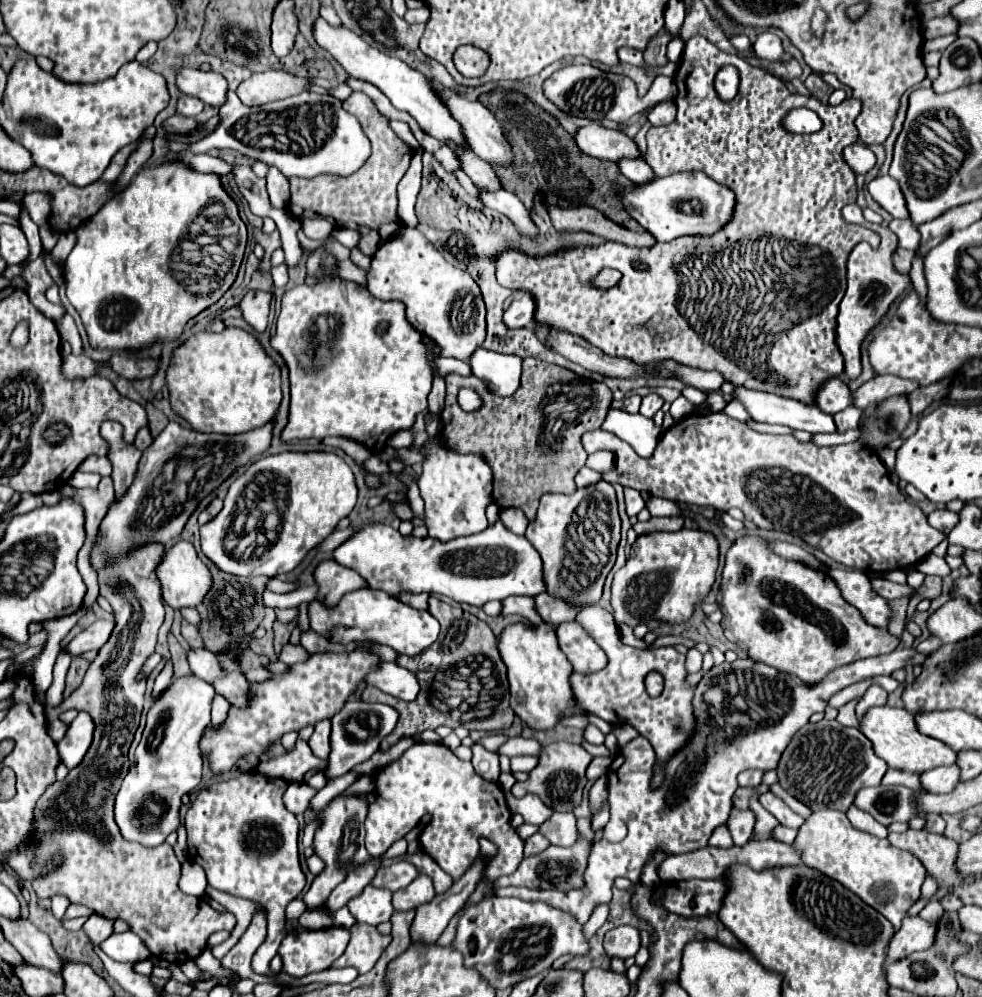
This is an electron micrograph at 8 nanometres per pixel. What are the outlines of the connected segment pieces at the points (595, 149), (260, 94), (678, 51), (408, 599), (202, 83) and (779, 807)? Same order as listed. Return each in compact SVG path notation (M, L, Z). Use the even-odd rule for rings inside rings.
M600 123L580 127L574 135L576 145L590 157L618 161L624 157L642 157L636 143L622 131L606 129Z
M264 71L264 73L252 73L250 79L242 81L236 89L236 95L244 105L256 107L298 95L306 87L308 81L304 81L302 77L294 77L286 71Z
M672 39L672 43L668 45L668 51L666 51L668 61L678 63L680 61L680 55L682 55L682 49L684 49L684 41L682 39Z
M400 593L400 597L396 597L398 601L404 601L406 605L414 607L414 609L426 609L428 607L428 593Z
M180 67L176 73L176 85L182 93L198 97L200 101L214 107L220 107L226 101L226 79L214 71Z
M764 793L760 795L760 803L762 807L772 813L780 825L784 827L792 827L792 829L798 829L806 819L800 817L798 813L794 813L780 797L774 795L774 793Z

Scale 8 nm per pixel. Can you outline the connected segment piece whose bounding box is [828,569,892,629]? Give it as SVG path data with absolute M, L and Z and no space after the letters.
M830 569L828 575L836 581L842 597L860 611L866 623L870 623L872 627L888 629L888 623L892 619L890 603L872 589L866 573L850 569Z

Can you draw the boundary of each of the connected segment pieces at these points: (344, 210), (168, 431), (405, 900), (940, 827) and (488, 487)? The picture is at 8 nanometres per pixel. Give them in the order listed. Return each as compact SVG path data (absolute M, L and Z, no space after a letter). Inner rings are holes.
M352 93L344 101L344 109L362 123L372 143L370 159L362 165L362 169L358 169L350 177L336 177L336 175L318 175L314 179L292 177L290 179L292 195L290 195L288 211L292 217L300 221L306 219L306 213L308 215L314 213L314 215L324 217L326 221L332 221L334 227L350 227L350 229L358 227L360 241L356 247L364 255L372 257L376 249L384 245L384 241L390 241L402 229L402 223L398 217L396 187L410 167L412 147L388 127L388 119L378 113L378 109L372 105L368 95Z
M170 421L168 427L158 435L158 439L142 453L140 467L132 487L120 501L110 505L108 515L102 519L98 541L92 549L92 565L100 569L108 559L126 555L136 545L160 541L166 543L178 537L188 521L188 517L198 507L198 501L214 491L234 469L246 465L252 457L262 455L270 447L272 423L240 433L240 435L216 435L216 433L198 433L182 427L180 423ZM170 461L184 461L184 469L178 469L176 483L164 485L162 475L164 467Z
M420 875L412 885L393 893L392 904L396 911L408 911L428 903L436 897L434 883L428 875Z
M924 815L926 821L928 821L928 831L934 831L934 833L944 833L946 829L946 821L940 817L940 815Z
M433 437L424 444L426 463L420 475L420 497L424 499L424 525L428 535L438 541L450 541L462 535L474 535L488 527L484 515L486 505L492 501L492 467L476 453L456 453L434 445Z

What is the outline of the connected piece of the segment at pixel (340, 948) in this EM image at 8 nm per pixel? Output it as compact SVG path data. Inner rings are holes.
M344 927L286 933L278 949L278 955L282 957L282 971L300 979L310 973L330 969L344 953L348 941L350 931Z

